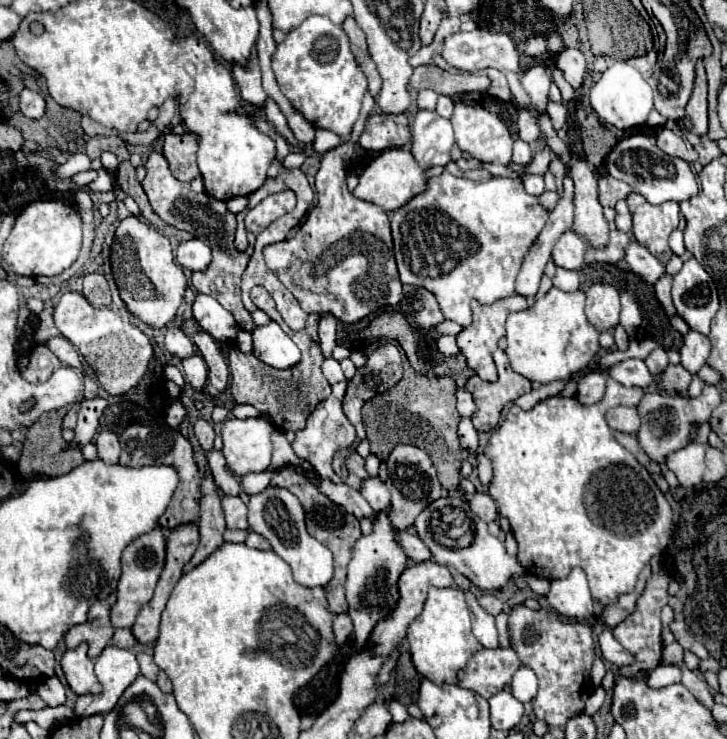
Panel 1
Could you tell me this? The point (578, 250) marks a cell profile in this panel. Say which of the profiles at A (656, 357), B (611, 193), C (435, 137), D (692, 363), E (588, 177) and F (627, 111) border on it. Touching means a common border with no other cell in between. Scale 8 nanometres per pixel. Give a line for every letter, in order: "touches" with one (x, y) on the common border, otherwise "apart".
A: apart
B: apart
C: apart
D: apart
E: touches (579, 235)
F: apart

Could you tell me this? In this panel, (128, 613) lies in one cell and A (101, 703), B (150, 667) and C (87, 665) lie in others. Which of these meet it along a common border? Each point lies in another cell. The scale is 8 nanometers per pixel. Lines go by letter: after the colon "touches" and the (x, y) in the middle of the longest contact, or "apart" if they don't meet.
A: apart
B: apart
C: apart

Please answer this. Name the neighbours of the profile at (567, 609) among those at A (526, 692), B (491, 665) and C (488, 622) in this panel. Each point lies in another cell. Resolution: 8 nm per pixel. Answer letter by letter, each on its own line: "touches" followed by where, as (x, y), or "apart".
A: apart
B: apart
C: apart

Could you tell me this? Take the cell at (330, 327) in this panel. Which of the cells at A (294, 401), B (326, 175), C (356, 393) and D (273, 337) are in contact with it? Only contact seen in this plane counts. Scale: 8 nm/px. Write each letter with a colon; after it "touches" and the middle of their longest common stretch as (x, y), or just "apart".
A: touches (318, 338)
B: touches (333, 315)
C: apart
D: apart

